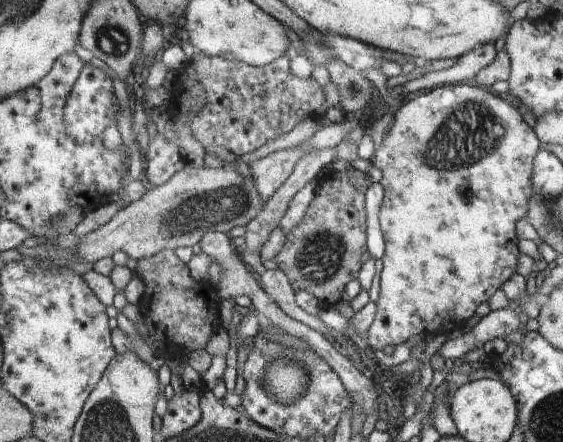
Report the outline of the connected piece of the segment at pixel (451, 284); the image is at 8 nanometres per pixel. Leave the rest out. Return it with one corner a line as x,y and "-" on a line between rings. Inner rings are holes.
455,83
455,85
442,85
434,88
430,93
419,95
395,112
390,131
384,135
381,144
372,154
375,167
382,172
380,182
386,189
379,213
386,243
386,251
382,258
384,269
380,277
380,296
376,301
377,314
369,329
367,340
370,348
375,351
383,351
384,347
390,345
394,347
401,345
418,335
425,335
428,338
445,334
452,329
462,329
469,323
469,319
476,315
481,303
489,301
495,295
495,291
501,288
503,283
507,283
517,271
517,257
521,252
519,252
519,239
515,229
519,219
525,219
529,214
534,195
533,167
537,155
540,154
541,145
534,127
525,123
523,115
511,103
507,103
495,94
493,91
486,92
482,86

